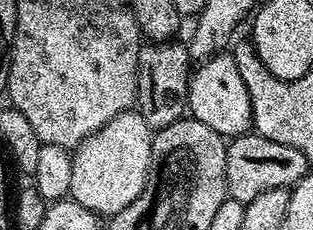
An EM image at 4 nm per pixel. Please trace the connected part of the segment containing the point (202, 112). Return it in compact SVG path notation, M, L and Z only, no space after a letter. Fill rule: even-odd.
M234 54L212 55L194 68L191 83L187 87L187 105L190 118L201 121L201 125L209 125L209 129L218 135L234 137L246 135L252 130L249 89L245 89L245 81L241 81Z

